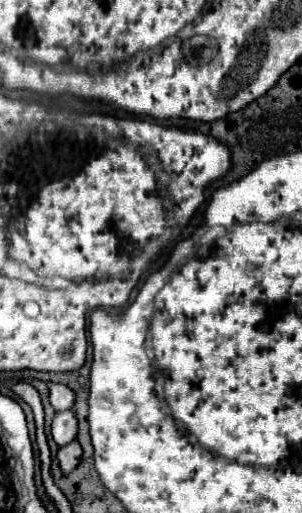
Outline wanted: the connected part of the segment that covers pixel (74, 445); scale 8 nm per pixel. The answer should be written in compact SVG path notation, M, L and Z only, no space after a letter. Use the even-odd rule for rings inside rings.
M71 440L69 444L61 446L59 452L57 452L57 458L59 458L59 466L61 466L61 470L63 470L65 474L69 474L69 472L79 464L81 454L83 454L83 450L81 450L81 444L79 444L77 440Z

